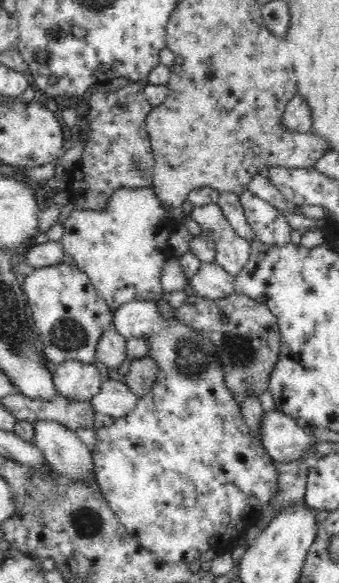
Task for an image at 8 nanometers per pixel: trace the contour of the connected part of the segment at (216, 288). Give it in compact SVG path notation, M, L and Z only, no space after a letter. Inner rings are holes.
M216 262L202 264L191 279L190 287L196 295L219 300L234 293L235 276L223 270Z

